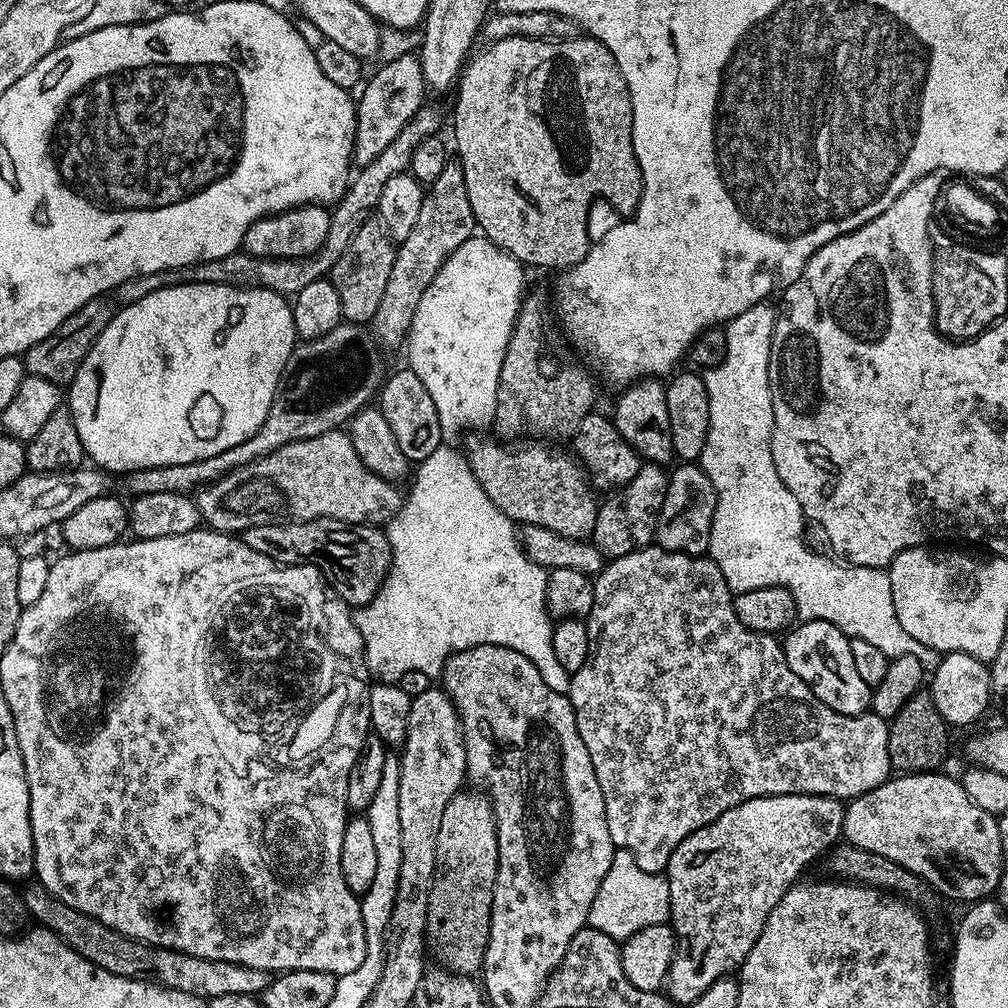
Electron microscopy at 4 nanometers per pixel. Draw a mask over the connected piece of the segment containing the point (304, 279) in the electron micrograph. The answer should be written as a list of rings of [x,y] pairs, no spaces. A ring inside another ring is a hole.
[[[424,106],[397,134],[397,137],[374,158],[374,162],[363,165],[359,169],[361,172],[351,177],[347,190],[331,209],[332,225],[328,231],[328,238],[314,256],[303,260],[270,260],[266,256],[251,256],[248,252],[237,250],[226,254],[226,258],[203,260],[201,264],[191,264],[189,268],[177,268],[171,272],[155,272],[130,278],[114,289],[117,305],[133,304],[146,298],[146,294],[154,294],[154,290],[162,290],[175,284],[217,284],[235,288],[261,288],[279,292],[285,298],[295,297],[296,293],[302,290],[302,286],[310,286],[310,282],[325,279],[331,273],[334,262],[342,258],[342,250],[350,246],[350,238],[354,238],[356,231],[363,226],[365,220],[369,219],[371,212],[368,211],[371,208],[373,211],[379,205],[382,186],[386,186],[390,178],[408,172],[412,167],[412,155],[419,144],[426,137],[437,135],[440,131],[439,114],[430,106]]]

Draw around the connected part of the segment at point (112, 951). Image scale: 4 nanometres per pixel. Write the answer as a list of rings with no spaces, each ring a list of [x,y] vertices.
[[[39,886],[23,889],[22,895],[24,906],[28,908],[28,915],[33,921],[36,919],[37,925],[49,928],[60,939],[65,940],[75,952],[119,976],[139,977],[141,974],[148,974],[144,972],[153,972],[156,975],[153,977],[165,988],[193,992],[201,998],[226,994],[259,997],[274,978],[273,973],[266,969],[222,962],[214,958],[198,958],[185,952],[175,952],[173,948],[157,948],[155,944],[143,944],[141,940],[131,940],[126,934],[98,922],[98,918],[90,918],[90,914],[74,910],[74,906],[66,906],[66,902],[54,898],[45,888]]]

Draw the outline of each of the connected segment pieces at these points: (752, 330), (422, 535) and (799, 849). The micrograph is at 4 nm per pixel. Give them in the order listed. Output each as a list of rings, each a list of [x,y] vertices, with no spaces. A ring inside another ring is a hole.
[[[768,302],[750,306],[726,325],[726,358],[717,368],[703,373],[706,394],[710,402],[710,430],[706,434],[706,446],[698,461],[710,478],[716,491],[716,509],[710,534],[710,559],[722,570],[728,588],[733,594],[759,588],[786,588],[796,603],[796,614],[801,621],[825,620],[842,630],[852,640],[870,642],[888,657],[914,654],[918,662],[926,666],[940,663],[941,652],[930,646],[922,646],[918,638],[910,638],[894,614],[894,598],[888,592],[888,574],[883,568],[858,568],[839,559],[827,560],[808,549],[804,541],[806,517],[800,509],[798,498],[778,478],[778,470],[772,457],[772,427],[774,410],[768,381],[768,359],[772,327],[776,324],[777,309]]]
[[[441,446],[438,450],[434,450],[434,454],[430,454],[430,458],[419,461],[417,468],[420,469],[416,472],[416,481],[412,484],[412,493],[406,496],[400,511],[387,521],[386,535],[388,549],[391,552],[387,575],[384,577],[380,589],[376,591],[376,596],[368,604],[357,607],[354,612],[356,625],[362,634],[364,660],[368,664],[368,671],[381,684],[399,685],[402,676],[410,671],[424,671],[431,678],[436,678],[443,673],[444,662],[453,649],[473,648],[478,644],[497,644],[530,658],[530,662],[534,662],[534,666],[542,674],[542,682],[546,682],[546,686],[550,686],[550,690],[567,693],[570,673],[562,670],[558,658],[554,658],[554,646],[552,645],[554,626],[544,603],[548,572],[525,555],[518,541],[518,534],[514,529],[513,521],[509,520],[506,514],[502,514],[502,510],[498,510],[498,506],[494,506],[494,502],[486,494],[486,490],[482,488],[475,474],[472,473],[469,457],[463,456],[460,452],[455,452],[456,450],[452,446]]]
[[[759,796],[721,814],[713,824],[694,830],[672,852],[666,869],[670,927],[684,948],[677,947],[668,966],[666,996],[673,1005],[690,1006],[710,985],[735,973],[754,950],[768,915],[778,906],[800,871],[826,848],[837,843],[842,832],[841,801],[830,796]]]

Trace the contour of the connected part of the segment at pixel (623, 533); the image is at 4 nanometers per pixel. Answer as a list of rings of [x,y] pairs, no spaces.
[[[645,463],[623,488],[613,491],[605,504],[599,505],[590,537],[600,555],[605,558],[625,556],[639,548],[647,548],[656,534],[656,516],[668,493],[669,473],[656,464]]]

